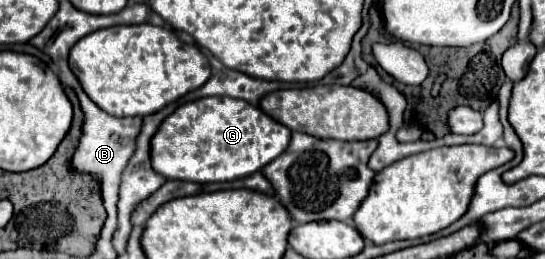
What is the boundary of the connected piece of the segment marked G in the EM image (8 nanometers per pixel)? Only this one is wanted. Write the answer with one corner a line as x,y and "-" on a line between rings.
202,98
178,106
164,122
158,126
156,134
150,140
150,164
152,168
168,180
184,182
228,182
236,178
250,176
262,166
280,156
290,142
290,130
270,116
262,114
258,106
250,106
244,100
222,98

